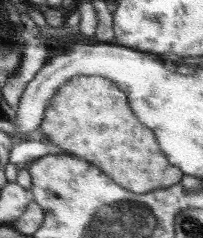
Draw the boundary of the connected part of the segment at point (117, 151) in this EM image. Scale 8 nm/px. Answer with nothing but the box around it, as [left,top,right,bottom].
[39,75,185,194]

